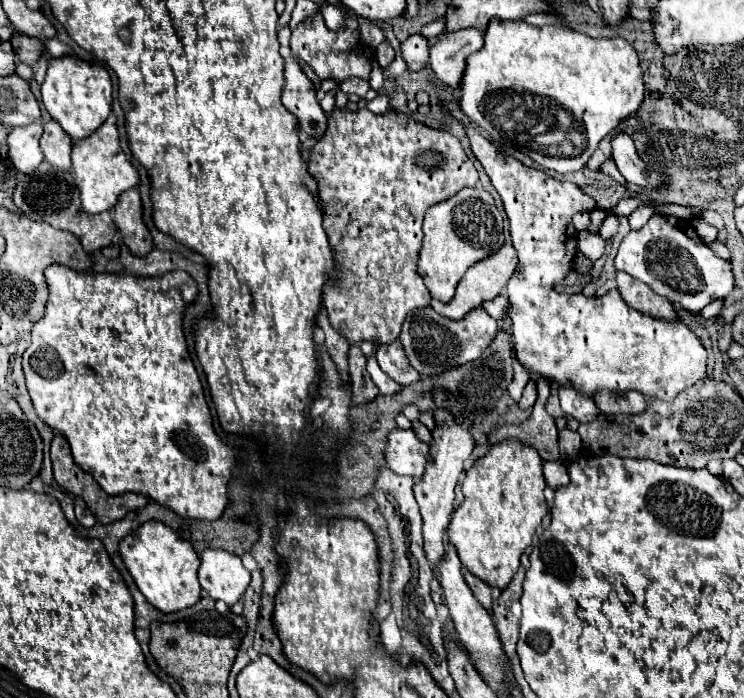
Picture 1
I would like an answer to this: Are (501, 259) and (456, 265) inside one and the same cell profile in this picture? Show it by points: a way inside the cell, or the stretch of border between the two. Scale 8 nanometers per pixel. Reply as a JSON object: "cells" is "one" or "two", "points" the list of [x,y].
{"cells":"two","points":[[441,302],[450,302],[454,298],[456,288],[466,270],[472,264],[493,254],[495,250],[499,250],[507,239]]}

